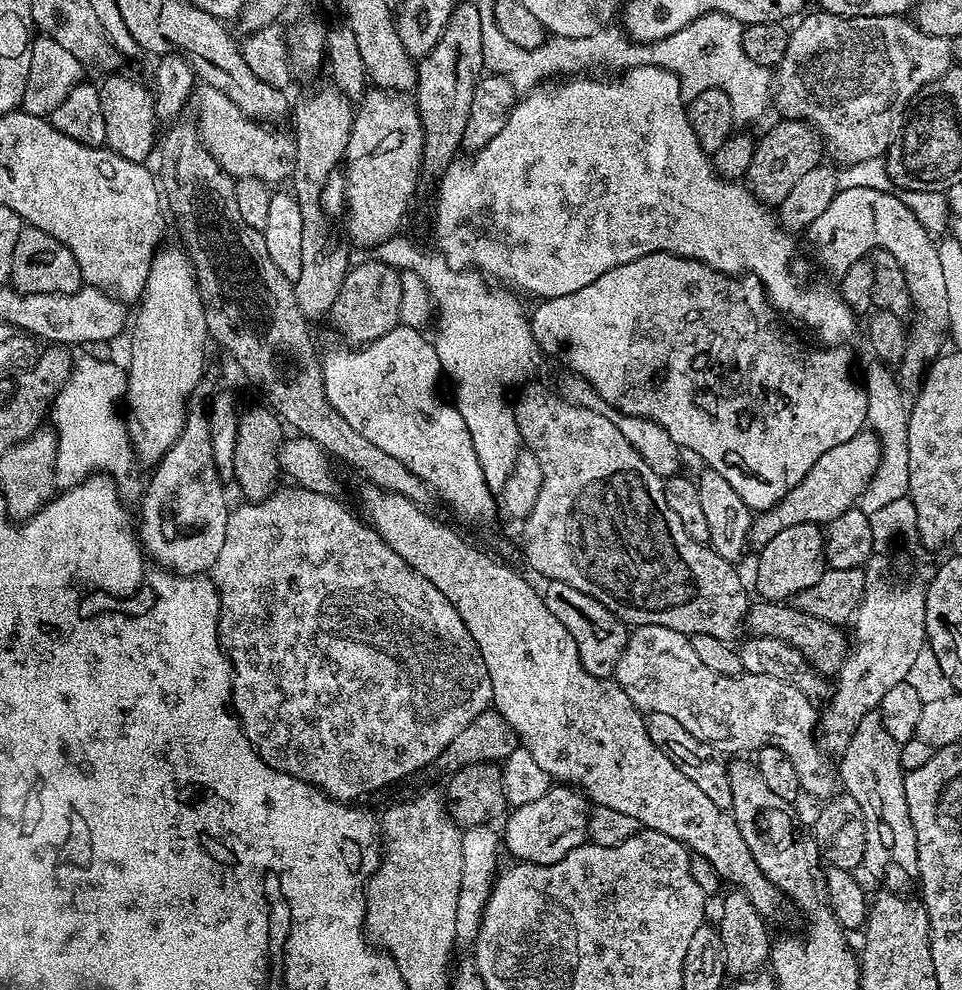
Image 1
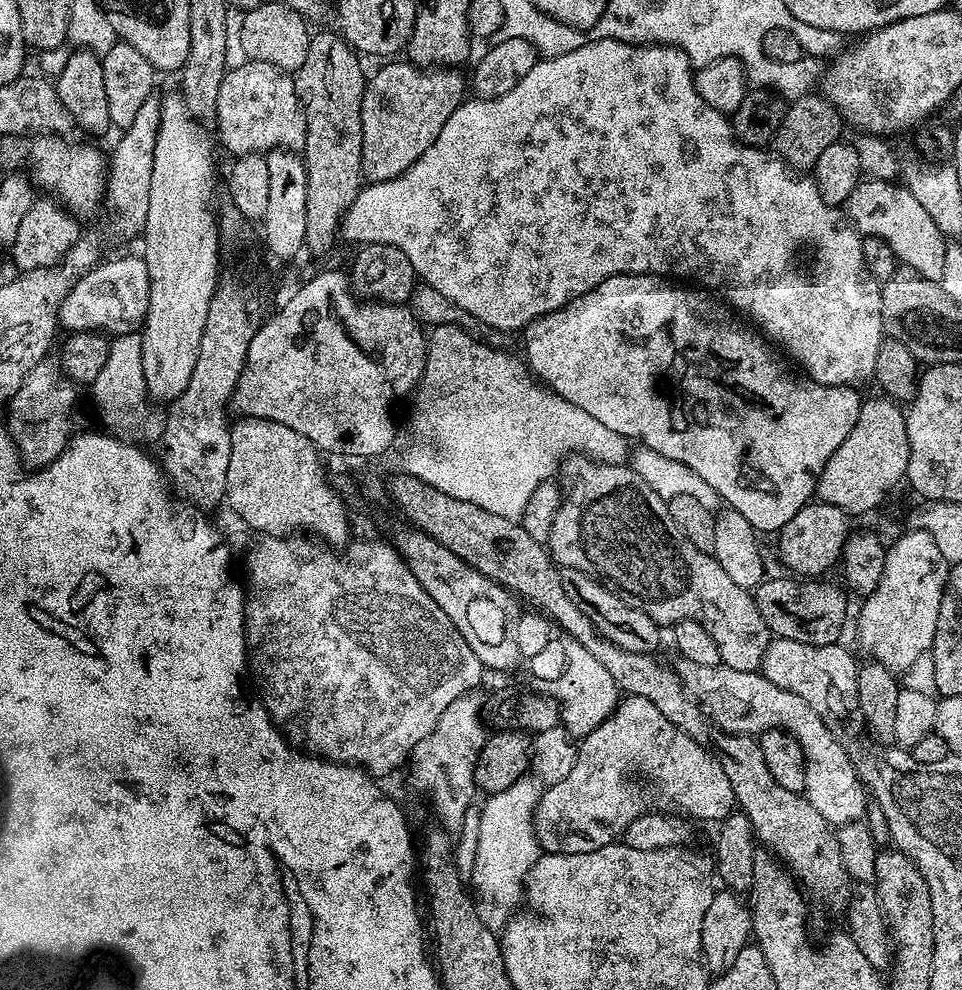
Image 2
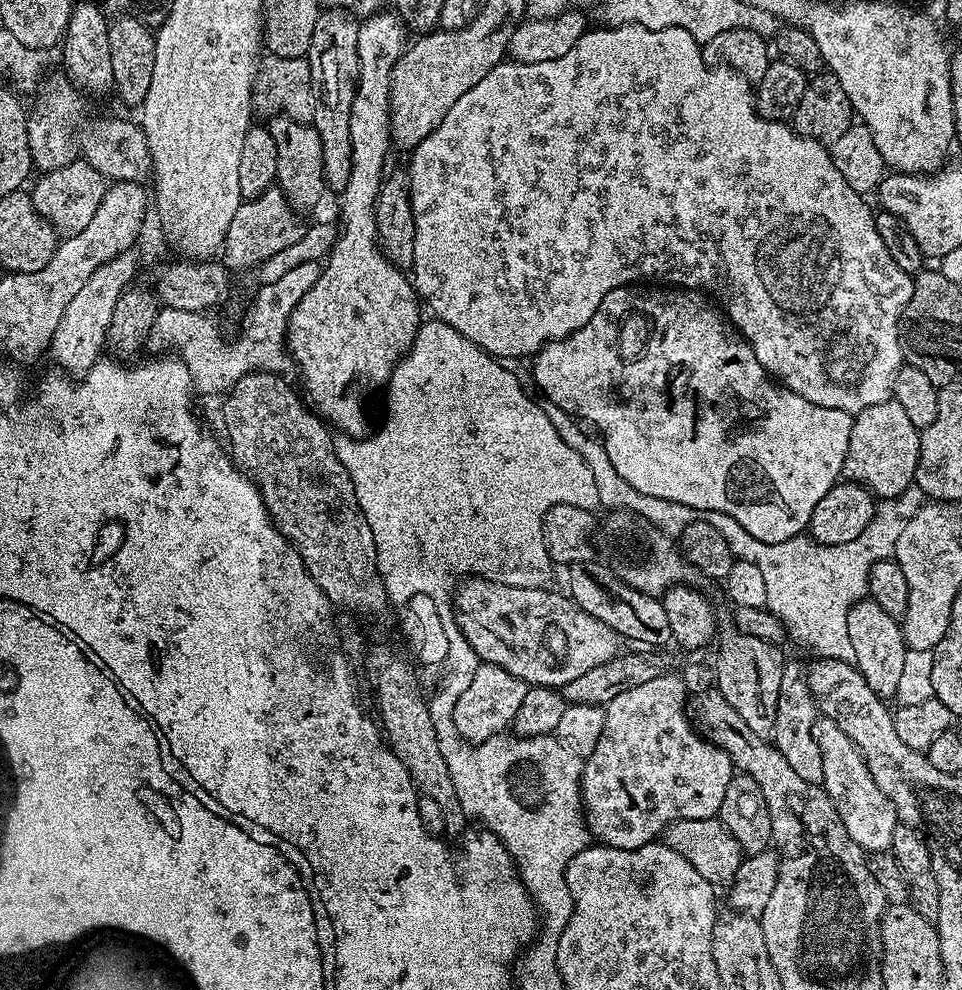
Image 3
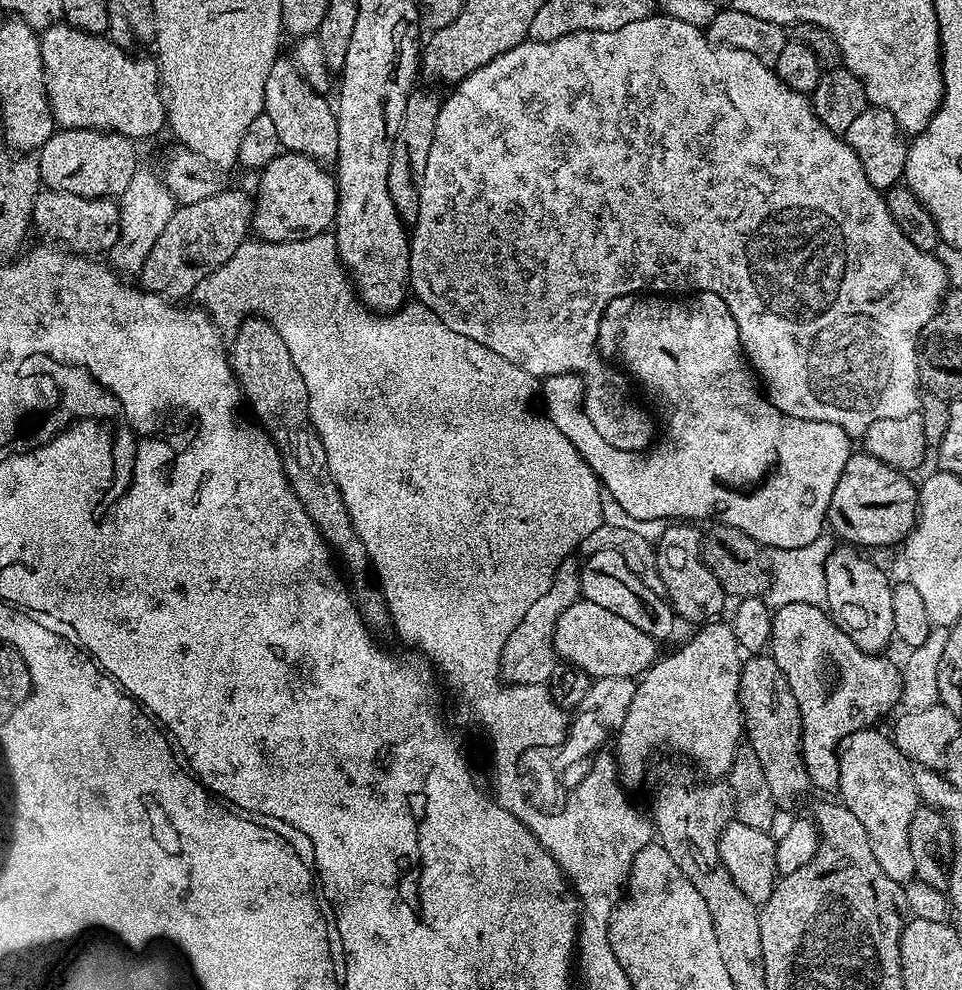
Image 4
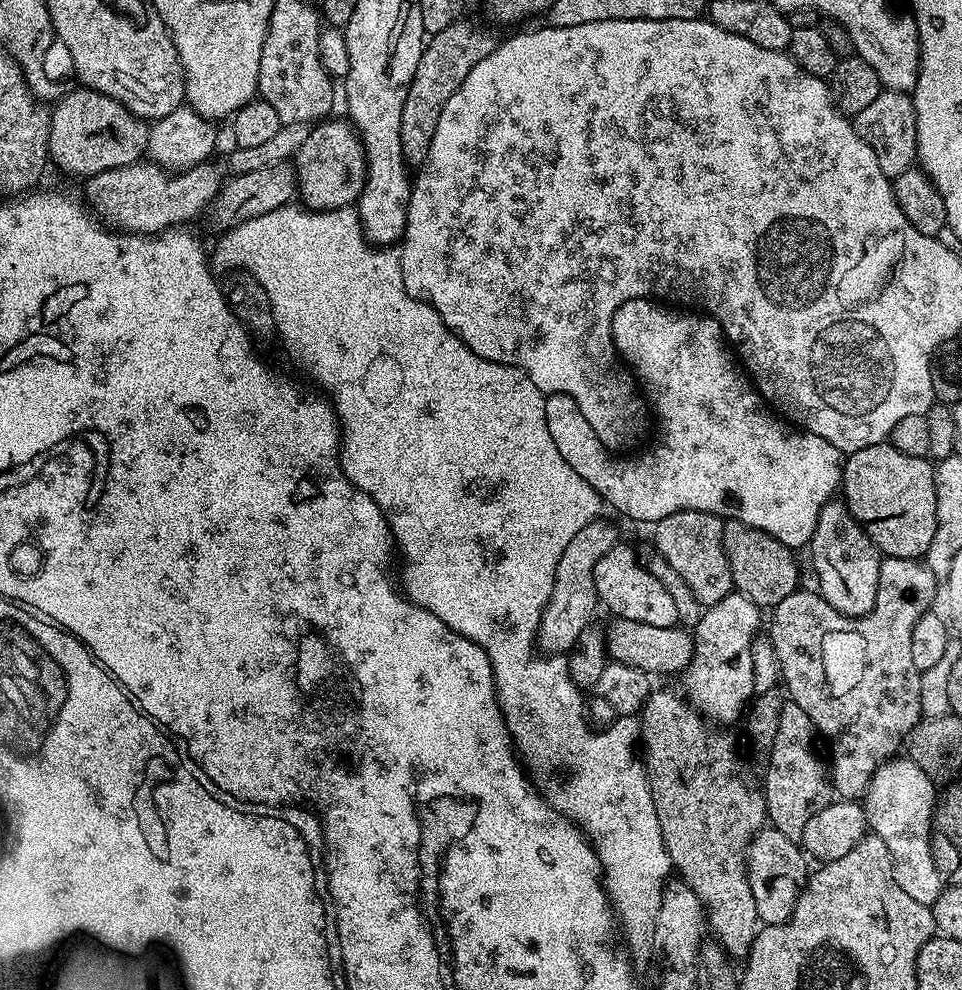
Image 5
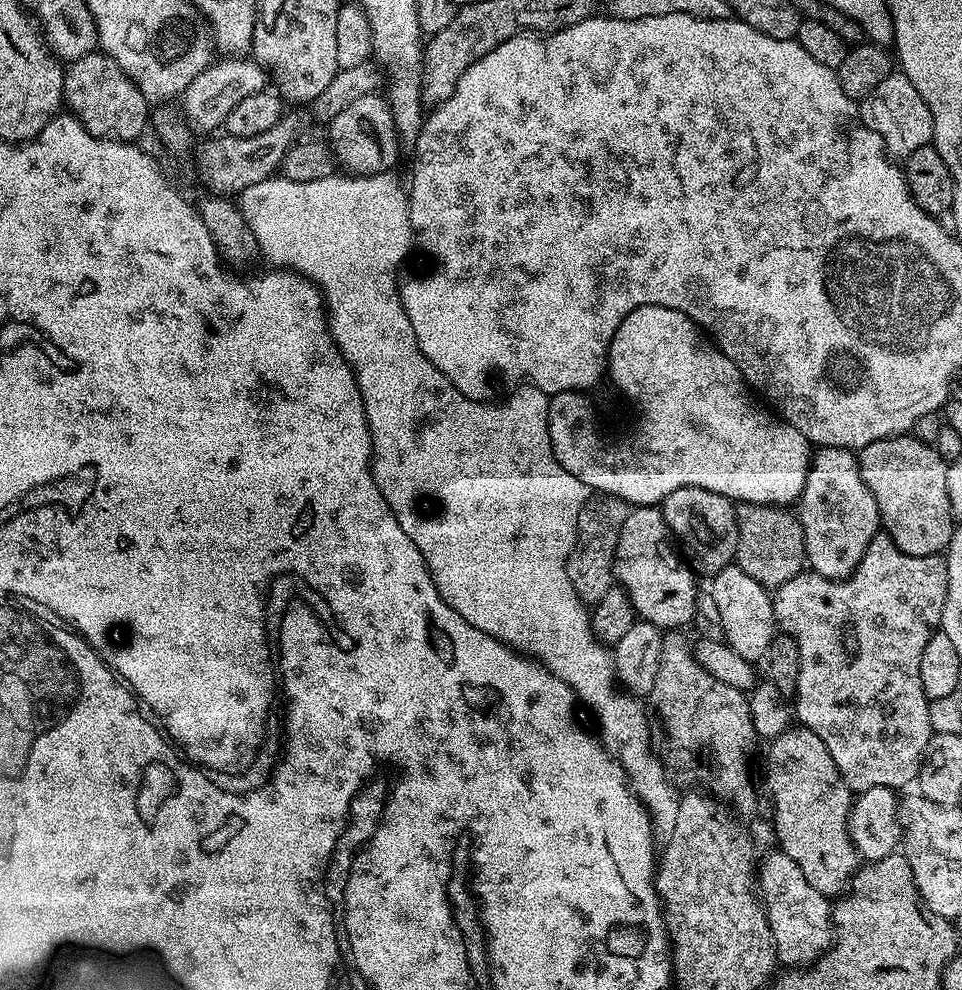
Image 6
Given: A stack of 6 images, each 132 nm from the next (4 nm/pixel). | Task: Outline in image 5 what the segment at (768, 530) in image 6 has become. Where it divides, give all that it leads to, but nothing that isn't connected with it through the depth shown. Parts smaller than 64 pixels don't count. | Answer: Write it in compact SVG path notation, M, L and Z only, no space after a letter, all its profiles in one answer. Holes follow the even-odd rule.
M724 520L724 549L730 562L733 589L750 598L757 608L771 609L782 602L782 598L797 591L802 577L802 570L796 565L797 553L778 542L778 538L754 526L746 526L746 522Z

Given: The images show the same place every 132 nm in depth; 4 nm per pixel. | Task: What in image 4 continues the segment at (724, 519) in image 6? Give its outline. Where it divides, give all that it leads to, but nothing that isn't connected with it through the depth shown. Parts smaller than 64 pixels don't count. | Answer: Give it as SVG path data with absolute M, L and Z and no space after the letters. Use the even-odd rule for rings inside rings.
M672 522L664 529L658 541L658 555L660 565L658 574L662 574L662 586L666 599L672 605L673 612L681 621L689 620L692 626L700 626L705 622L712 622L724 608L726 597L718 578L710 574L700 553L702 532L692 522Z

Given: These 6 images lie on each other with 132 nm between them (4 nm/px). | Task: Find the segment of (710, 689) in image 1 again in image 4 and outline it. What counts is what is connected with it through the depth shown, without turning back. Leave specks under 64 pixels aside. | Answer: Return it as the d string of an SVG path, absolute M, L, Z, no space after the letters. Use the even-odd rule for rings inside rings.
M875 727L863 728L850 734L840 744L839 799L866 826L872 840L874 858L886 870L891 880L907 882L916 874L914 854L910 850L910 818L918 807L918 793L913 773L900 754L900 749L887 735Z

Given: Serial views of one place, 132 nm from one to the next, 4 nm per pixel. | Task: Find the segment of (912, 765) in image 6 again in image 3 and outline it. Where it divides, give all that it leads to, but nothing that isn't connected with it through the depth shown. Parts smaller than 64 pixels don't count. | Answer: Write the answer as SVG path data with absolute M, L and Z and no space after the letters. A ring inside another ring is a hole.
M785 663L782 670L782 686L778 690L778 710L774 714L774 730L770 740L776 745L782 758L786 758L787 764L802 777L802 782L823 785L822 752L818 750L818 742L814 738L817 719L818 705L808 685L805 665Z

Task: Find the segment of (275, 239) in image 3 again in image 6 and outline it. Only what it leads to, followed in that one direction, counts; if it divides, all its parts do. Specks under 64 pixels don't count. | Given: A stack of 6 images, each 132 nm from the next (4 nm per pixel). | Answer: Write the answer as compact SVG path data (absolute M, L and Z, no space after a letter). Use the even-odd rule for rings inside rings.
M371 92L357 98L352 105L346 106L326 126L327 143L336 153L337 165L345 173L353 176L369 176L378 172L389 171L396 160L396 123L392 117L392 107L383 95Z

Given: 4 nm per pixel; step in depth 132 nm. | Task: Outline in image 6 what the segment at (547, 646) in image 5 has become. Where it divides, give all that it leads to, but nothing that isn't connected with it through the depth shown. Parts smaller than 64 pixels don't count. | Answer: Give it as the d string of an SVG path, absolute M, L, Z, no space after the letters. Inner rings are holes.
M593 495L578 514L576 547L568 556L568 577L574 590L589 606L599 604L600 599L614 586L618 538L622 534L622 522L626 522L630 505L617 496Z

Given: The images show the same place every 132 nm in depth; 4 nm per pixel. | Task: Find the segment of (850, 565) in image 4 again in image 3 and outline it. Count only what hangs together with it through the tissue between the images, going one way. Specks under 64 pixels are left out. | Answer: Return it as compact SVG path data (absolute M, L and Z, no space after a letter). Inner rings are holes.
M863 598L850 610L848 626L851 645L854 646L857 658L855 668L862 674L862 678L866 678L866 686L870 686L870 690L878 693L881 700L891 701L895 697L902 665L909 650L904 642L901 621L895 616L886 614L886 610L878 606L878 602L874 602L871 598Z

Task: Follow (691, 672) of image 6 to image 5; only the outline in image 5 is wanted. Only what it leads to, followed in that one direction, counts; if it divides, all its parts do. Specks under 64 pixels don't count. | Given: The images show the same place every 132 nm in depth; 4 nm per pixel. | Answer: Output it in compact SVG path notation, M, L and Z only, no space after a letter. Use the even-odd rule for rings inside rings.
M668 688L661 692L649 692L647 702L638 713L642 759L658 814L658 826L662 826L662 838L666 842L673 869L684 875L681 876L683 883L694 890L694 894L704 905L707 923L720 939L719 947L729 957L732 955L744 958L756 941L758 925L761 923L748 881L748 843L765 827L768 803L764 801L763 791L757 785L755 788L748 784L744 777L744 772L740 769L740 756L736 753L731 738L724 733L727 731L713 727L679 691L676 692L671 692Z

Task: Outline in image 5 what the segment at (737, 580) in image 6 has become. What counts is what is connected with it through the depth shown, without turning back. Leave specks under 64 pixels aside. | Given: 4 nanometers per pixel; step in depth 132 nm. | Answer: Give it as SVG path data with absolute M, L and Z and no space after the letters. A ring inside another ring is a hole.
M733 590L722 602L714 602L707 605L700 613L700 621L694 630L694 647L692 660L683 668L684 678L683 695L689 704L704 717L705 720L716 726L728 726L736 719L741 719L746 705L752 700L754 686L754 665L751 657L751 646L758 637L760 628L761 609L757 608L750 598L746 598L741 592Z

